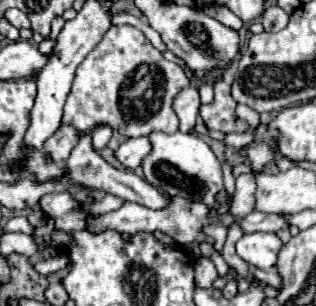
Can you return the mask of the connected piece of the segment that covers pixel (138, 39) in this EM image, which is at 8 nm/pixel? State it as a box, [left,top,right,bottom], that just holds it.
[63,24,189,138]

